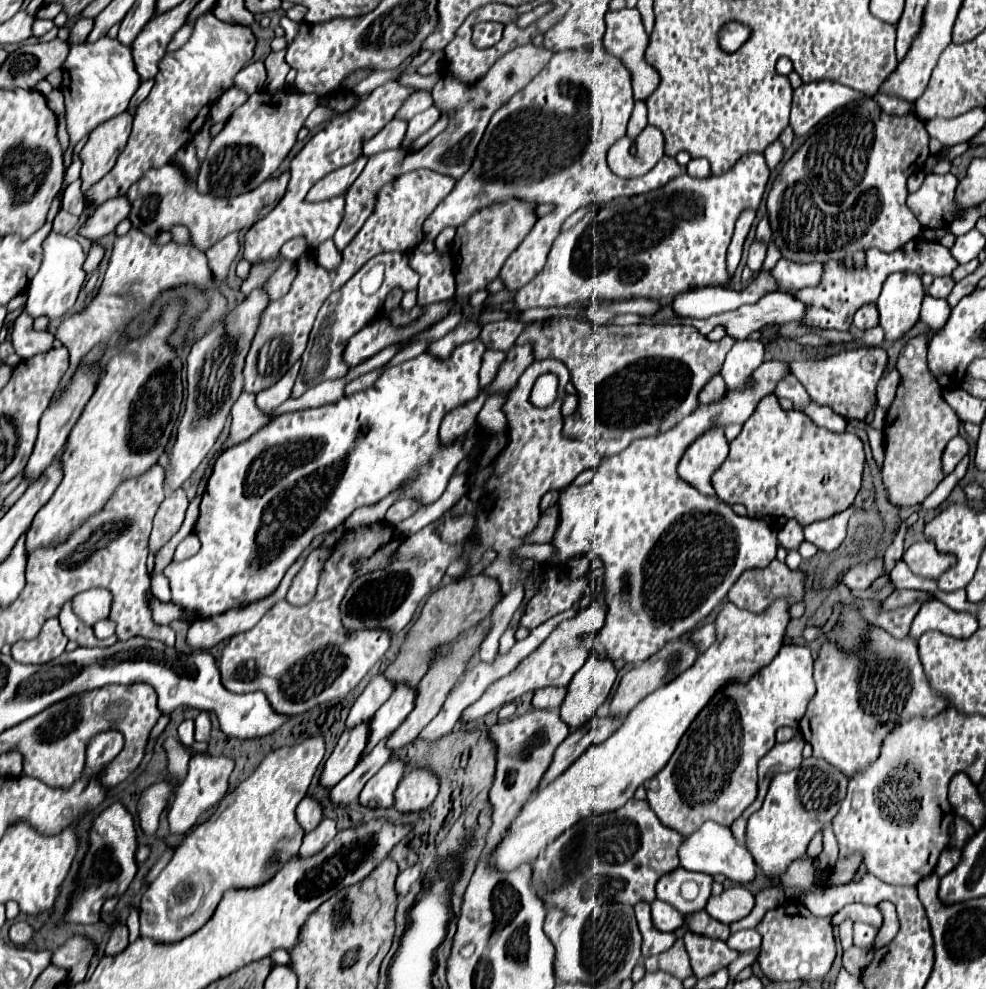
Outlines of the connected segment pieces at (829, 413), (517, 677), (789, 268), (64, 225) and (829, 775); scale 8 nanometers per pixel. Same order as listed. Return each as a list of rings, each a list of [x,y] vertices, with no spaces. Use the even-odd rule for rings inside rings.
[[[810,403],[804,413],[818,425],[818,427],[824,427],[832,433],[840,433],[840,431],[846,431],[848,423],[844,417],[836,415],[830,407],[824,407],[824,405],[818,405],[818,403]]]
[[[598,591],[588,609],[578,611],[578,615],[570,621],[562,621],[552,631],[552,635],[532,655],[528,655],[528,659],[520,661],[520,667],[516,667],[516,671],[510,671],[504,679],[498,679],[496,683],[492,683],[474,705],[466,707],[466,711],[462,711],[460,721],[462,723],[476,721],[476,719],[488,715],[490,711],[500,709],[504,703],[510,703],[510,701],[518,699],[520,695],[524,695],[528,691],[536,691],[540,687],[566,687],[570,683],[570,679],[574,677],[574,673],[586,663],[586,657],[590,655],[590,649],[594,645],[594,635],[604,623],[604,611],[606,609],[604,609],[604,603],[600,601],[600,591]]]
[[[780,259],[772,269],[772,277],[782,291],[800,291],[804,287],[816,287],[824,275],[822,263],[808,263],[798,265],[788,259]]]
[[[62,209],[53,221],[53,231],[66,235],[78,224],[78,217]]]
[[[804,759],[802,765],[798,769],[786,771],[786,773],[778,773],[768,789],[768,795],[760,807],[760,811],[752,813],[748,819],[748,829],[746,829],[746,847],[750,849],[750,853],[754,855],[756,865],[762,867],[762,871],[766,875],[780,875],[786,871],[786,867],[798,859],[800,855],[806,853],[806,845],[808,841],[826,825],[832,821],[832,817],[838,813],[840,803],[846,795],[846,785],[848,779],[836,769],[832,767],[828,761],[824,759]]]

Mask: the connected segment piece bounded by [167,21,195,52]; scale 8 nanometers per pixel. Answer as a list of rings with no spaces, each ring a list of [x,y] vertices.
[[[187,21],[174,35],[167,47],[167,52],[173,52],[182,47],[190,38],[195,21]]]

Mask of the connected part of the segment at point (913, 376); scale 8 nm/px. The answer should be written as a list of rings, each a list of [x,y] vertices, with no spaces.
[[[928,333],[912,337],[898,357],[898,371],[902,375],[894,403],[888,409],[884,437],[886,437],[886,459],[884,459],[884,485],[888,497],[896,505],[922,503],[936,485],[944,479],[940,469],[940,457],[946,443],[958,435],[960,419],[954,409],[942,399],[940,385],[934,375],[926,369],[926,345]]]

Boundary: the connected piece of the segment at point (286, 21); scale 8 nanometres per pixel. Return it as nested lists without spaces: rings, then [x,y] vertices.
[[[283,16],[279,24],[285,30],[287,44],[290,45],[299,31],[300,24],[290,20],[287,16]]]

